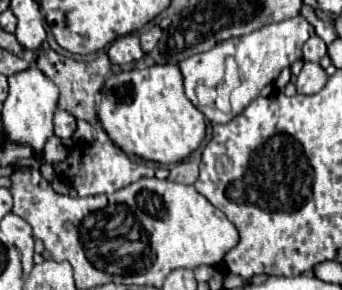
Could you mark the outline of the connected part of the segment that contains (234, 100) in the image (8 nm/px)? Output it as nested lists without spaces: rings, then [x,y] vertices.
[[[295,16],[295,18],[289,18],[289,20],[283,20],[283,22],[277,22],[277,24],[271,24],[271,26],[265,26],[261,30],[255,30],[243,38],[239,38],[239,44],[235,46],[235,60],[237,60],[237,66],[239,66],[239,78],[241,78],[241,86],[235,88],[231,92],[231,108],[233,112],[231,114],[225,114],[217,108],[211,108],[211,106],[201,106],[199,110],[211,120],[211,122],[217,122],[217,124],[225,124],[229,122],[235,114],[239,114],[245,106],[247,106],[247,80],[253,80],[253,84],[257,86],[257,90],[261,90],[261,84],[267,86],[271,84],[279,72],[283,68],[289,68],[295,60],[299,60],[303,54],[301,54],[301,48],[303,44],[313,36],[313,26],[303,18],[303,16]]]

